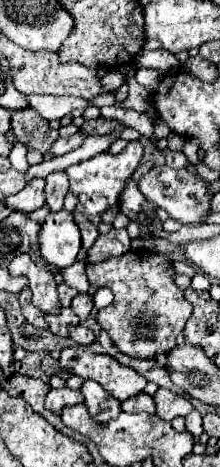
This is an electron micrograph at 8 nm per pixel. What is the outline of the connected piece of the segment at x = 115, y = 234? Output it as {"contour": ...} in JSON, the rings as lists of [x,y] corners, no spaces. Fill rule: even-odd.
{"contour":[[[111,229],[107,235],[97,237],[93,247],[87,251],[87,259],[89,259],[89,263],[101,263],[105,259],[119,257],[119,255],[127,253],[129,249],[131,249],[131,239],[129,239],[127,231]]]}

